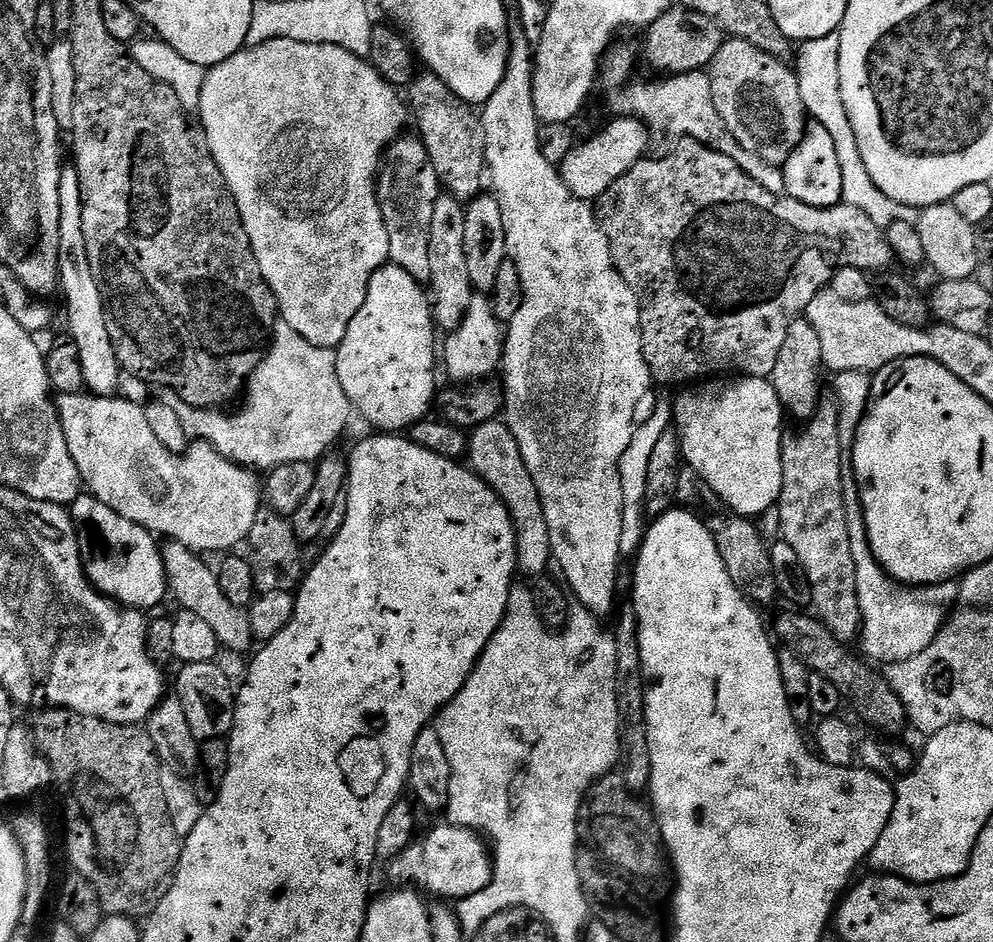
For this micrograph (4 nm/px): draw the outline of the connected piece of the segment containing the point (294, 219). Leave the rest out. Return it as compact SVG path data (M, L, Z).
M271 40L245 47L238 54L226 58L226 62L207 69L204 77L198 123L204 129L214 162L218 162L218 170L222 170L222 178L226 178L226 186L232 191L234 202L242 214L254 258L258 258L258 266L262 270L262 278L266 278L270 290L276 295L276 307L283 323L298 330L306 342L319 348L339 348L342 338L346 338L346 330L350 330L350 322L354 322L354 314L358 314L358 310L362 310L362 302L366 302L370 278L389 263L390 234L386 230L384 211L380 209L378 199L378 173L384 159L384 149L405 131L404 123L410 120L410 109L405 97L396 92L399 91L365 57L350 54L348 50L342 50L342 46L293 40Z

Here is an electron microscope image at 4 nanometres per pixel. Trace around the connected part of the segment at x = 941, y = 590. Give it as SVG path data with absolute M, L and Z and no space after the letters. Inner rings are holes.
M849 507L848 529L856 563L858 606L864 619L858 641L859 647L864 647L863 655L877 665L887 666L901 664L904 660L922 654L922 650L926 650L935 642L937 634L944 627L950 615L950 609L960 596L959 583L923 586L899 584L874 558L868 541L868 528L864 525L864 513L859 507Z

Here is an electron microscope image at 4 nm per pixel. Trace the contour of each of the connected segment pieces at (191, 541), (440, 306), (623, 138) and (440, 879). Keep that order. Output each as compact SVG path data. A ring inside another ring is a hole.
M81 394L78 396L60 396L58 400L58 415L60 425L66 434L66 446L70 446L70 458L74 458L74 466L78 466L80 479L83 487L93 496L97 496L110 510L118 510L122 518L130 518L138 526L142 526L147 532L155 534L157 537L167 538L169 541L186 546L189 550L197 554L208 554L204 552L227 553L229 550L236 548L247 541L251 533L251 527L254 526L254 520L258 517L258 512L262 507L262 484L256 481L257 473L253 469L243 467L239 464L233 464L231 460L226 459L222 454L214 451L211 444L196 442L189 447L188 451L183 454L177 454L166 450L162 442L158 442L154 430L150 430L150 422L146 422L146 414L141 405L136 405L132 400L120 400L116 396L93 396L91 394Z
M441 194L436 199L434 218L430 224L430 303L433 321L437 329L444 334L454 331L460 325L474 295L470 273L466 267L464 210L465 205L461 201L455 200L453 196Z
M621 116L612 118L612 121L605 126L604 132L600 132L597 136L592 136L588 141L577 143L575 148L570 150L570 154L566 154L566 158L559 164L560 177L566 182L566 186L570 190L570 194L574 194L579 200L589 202L599 201L602 194L606 194L606 190L610 190L610 186L614 186L614 182L618 182L618 178L622 178L622 174L626 174L632 167L645 159L646 153L650 148L650 137L648 135L648 126L643 120L638 120L630 116Z
M443 822L444 824L440 824L436 829L433 830L432 833L429 834L428 837L423 840L423 838L417 839L409 848L405 850L405 852L400 855L399 858L391 861L390 868L392 868L392 876L396 880L404 879L409 880L409 885L415 886L417 889L423 890L425 893L433 892L434 895L440 896L436 898L443 898L448 902L459 902L461 900L465 900L470 894L478 894L483 888L486 887L487 884L492 883L492 866L494 863L493 857L490 855L490 848L488 848L484 843L486 843L485 837L481 835L479 832L472 831L471 828L458 828L453 826L451 823Z

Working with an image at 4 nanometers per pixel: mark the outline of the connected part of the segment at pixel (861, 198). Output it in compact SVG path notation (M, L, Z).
M839 31L826 34L822 38L803 41L795 53L795 60L794 71L798 78L798 86L802 90L802 102L807 115L815 123L830 130L830 136L836 143L838 162L842 166L843 203L862 210L862 214L866 214L866 218L870 218L875 224L881 226L903 220L915 224L918 219L917 209L894 202L889 196L882 194L882 190L878 190L878 186L874 186L874 182L862 162L862 154L858 154L858 138L854 138L854 126L850 126L850 118L846 114L846 106L842 102Z

